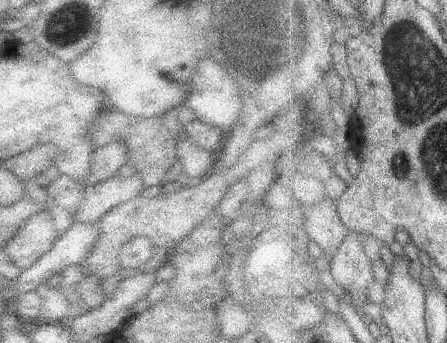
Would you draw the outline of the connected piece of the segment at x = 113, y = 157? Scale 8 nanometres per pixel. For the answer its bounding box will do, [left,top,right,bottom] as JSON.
[92,141,128,183]

